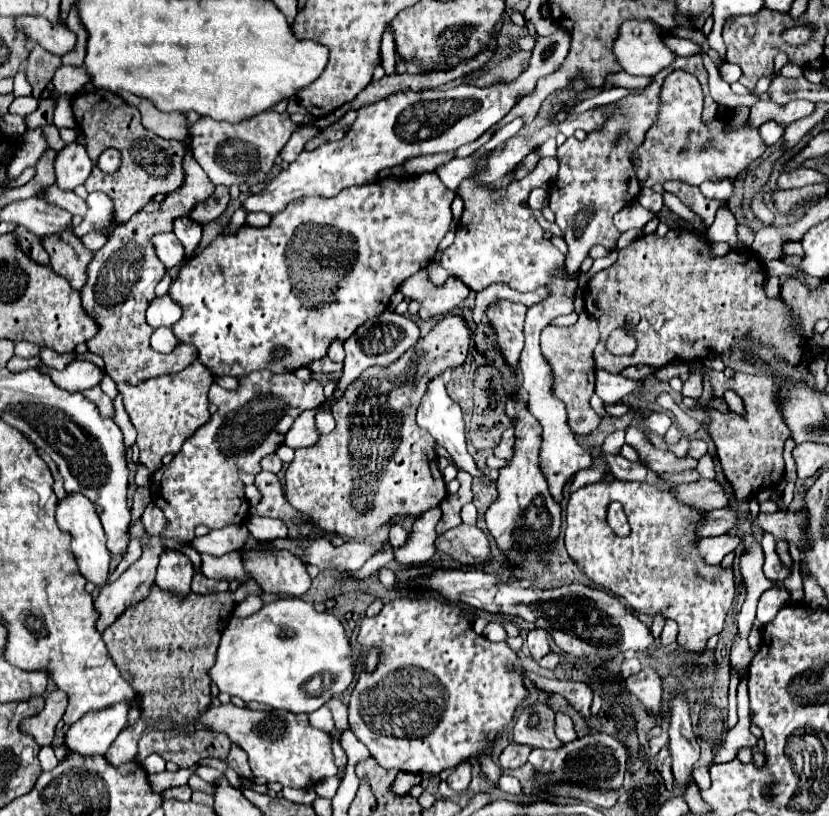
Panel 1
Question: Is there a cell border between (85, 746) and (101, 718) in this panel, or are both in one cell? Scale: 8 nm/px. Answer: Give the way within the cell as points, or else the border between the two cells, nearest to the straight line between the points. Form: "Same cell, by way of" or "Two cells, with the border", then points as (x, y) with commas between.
Same cell, by way of (97, 732)

